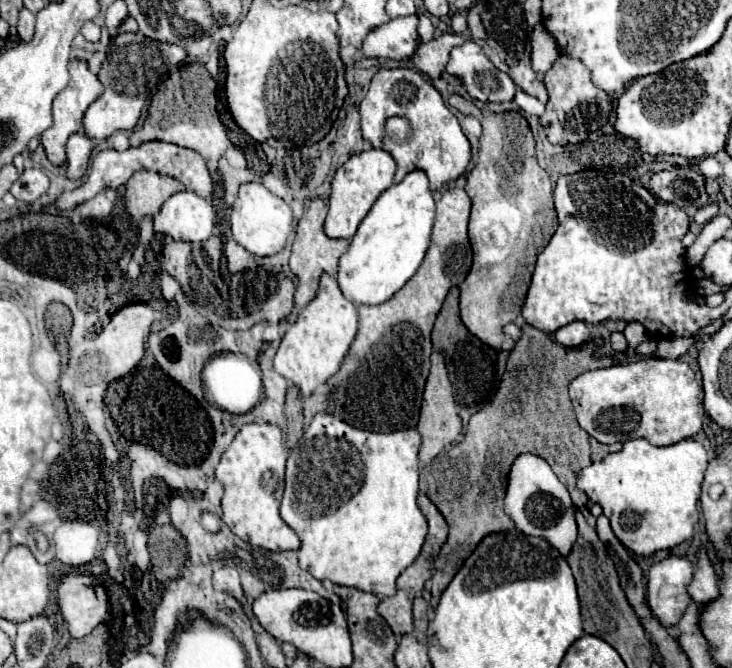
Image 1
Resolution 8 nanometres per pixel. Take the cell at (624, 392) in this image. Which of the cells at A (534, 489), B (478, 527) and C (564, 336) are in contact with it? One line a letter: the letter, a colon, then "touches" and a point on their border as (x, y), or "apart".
A: apart
B: touches (583, 373)
C: apart

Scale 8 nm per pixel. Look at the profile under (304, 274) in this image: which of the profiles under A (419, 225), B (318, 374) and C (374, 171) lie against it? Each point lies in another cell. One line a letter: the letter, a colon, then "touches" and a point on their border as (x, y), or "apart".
A: touches (341, 255)
B: touches (319, 287)
C: touches (332, 237)

